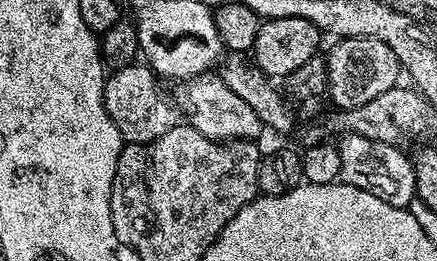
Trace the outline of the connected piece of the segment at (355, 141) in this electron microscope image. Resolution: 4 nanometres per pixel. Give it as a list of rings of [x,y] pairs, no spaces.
[[[351,133],[342,136],[339,141],[341,150],[340,180],[346,185],[354,185],[363,191],[371,191],[371,195],[379,195],[391,207],[409,209],[416,195],[415,171],[410,154],[405,154],[398,146],[388,145],[375,139],[367,139],[363,135]]]

